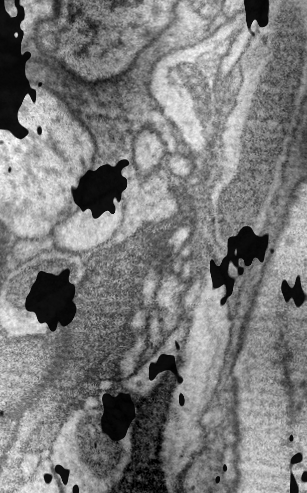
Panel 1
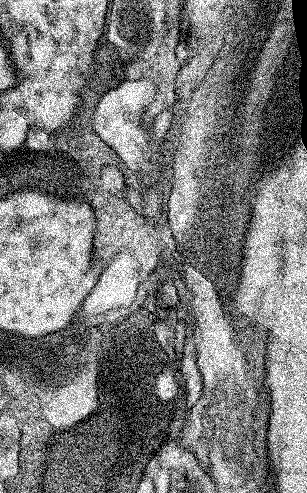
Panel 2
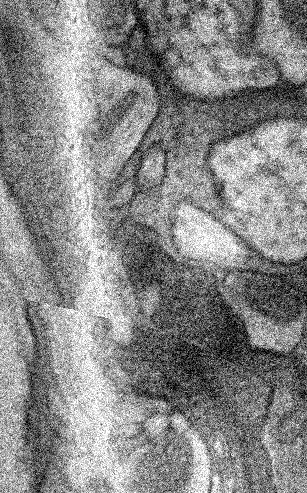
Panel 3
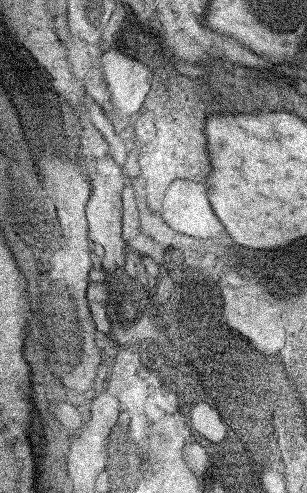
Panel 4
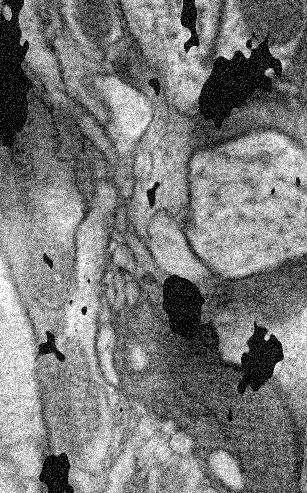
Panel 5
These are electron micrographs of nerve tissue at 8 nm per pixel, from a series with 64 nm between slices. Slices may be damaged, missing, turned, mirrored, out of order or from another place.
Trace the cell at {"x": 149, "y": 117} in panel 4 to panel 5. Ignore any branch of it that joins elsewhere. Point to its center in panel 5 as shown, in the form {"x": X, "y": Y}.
{"x": 143, "y": 163}

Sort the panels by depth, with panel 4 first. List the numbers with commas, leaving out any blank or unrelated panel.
4, 5, 2, 3, 1

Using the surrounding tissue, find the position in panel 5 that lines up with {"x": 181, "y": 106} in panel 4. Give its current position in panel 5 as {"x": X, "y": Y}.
{"x": 175, "y": 141}

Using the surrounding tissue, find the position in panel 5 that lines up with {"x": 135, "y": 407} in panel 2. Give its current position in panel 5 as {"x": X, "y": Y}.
{"x": 175, "y": 370}

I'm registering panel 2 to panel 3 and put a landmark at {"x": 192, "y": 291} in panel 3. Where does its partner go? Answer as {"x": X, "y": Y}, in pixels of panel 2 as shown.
{"x": 131, "y": 336}

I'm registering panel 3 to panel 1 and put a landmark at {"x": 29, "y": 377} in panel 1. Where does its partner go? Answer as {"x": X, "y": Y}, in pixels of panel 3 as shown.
{"x": 231, "y": 384}

